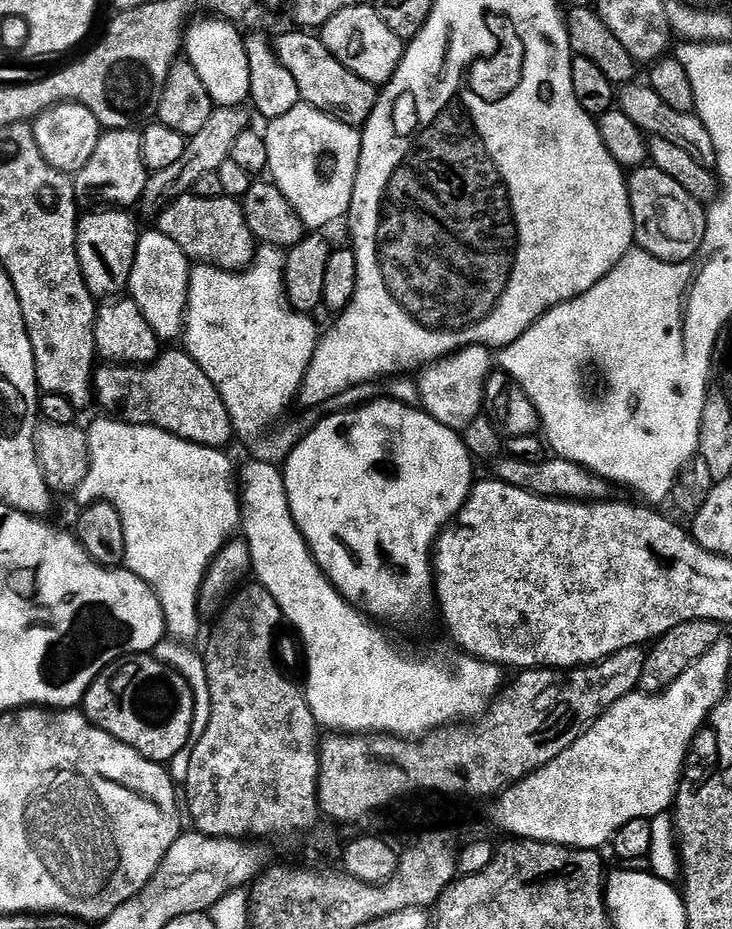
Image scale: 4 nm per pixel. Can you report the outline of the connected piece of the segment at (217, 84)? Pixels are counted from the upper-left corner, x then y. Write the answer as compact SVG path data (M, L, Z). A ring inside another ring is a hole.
M206 18L201 24L196 24L187 29L182 40L182 52L192 63L195 79L199 87L213 100L220 110L232 110L249 95L248 74L246 71L246 61L242 51L242 44L236 41L236 36L232 33L233 26L227 19Z

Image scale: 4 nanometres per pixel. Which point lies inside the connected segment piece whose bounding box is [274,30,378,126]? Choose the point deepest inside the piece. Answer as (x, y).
(322, 82)

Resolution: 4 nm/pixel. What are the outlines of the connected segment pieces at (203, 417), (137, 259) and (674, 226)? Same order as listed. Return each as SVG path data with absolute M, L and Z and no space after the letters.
M179 350L180 352L164 352L161 351L157 355L156 359L151 364L145 364L143 366L100 366L97 367L94 372L94 400L98 405L101 404L105 408L103 410L109 417L115 417L117 420L122 420L126 423L132 424L145 424L150 427L158 427L164 431L168 431L172 435L176 435L178 438L189 440L191 443L198 443L203 448L223 449L224 443L228 439L233 439L234 433L232 430L232 420L228 417L228 411L226 410L224 403L222 402L220 395L213 384L206 378L206 374L191 358L189 358L187 351Z
M152 230L145 236L143 233L137 239L128 269L126 292L157 341L172 340L175 336L177 339L181 335L184 307L188 304L186 273L189 268L188 257L160 231Z
M651 166L631 169L626 180L626 195L632 218L631 235L635 247L661 262L684 260L698 248L698 224L692 217L689 197L662 170Z

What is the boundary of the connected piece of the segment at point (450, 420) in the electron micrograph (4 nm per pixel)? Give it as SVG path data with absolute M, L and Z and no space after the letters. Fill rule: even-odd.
M471 344L469 348L461 348L458 354L437 360L435 364L429 364L419 373L420 376L420 401L419 407L434 417L439 424L445 424L448 428L464 429L481 415L484 403L484 383L489 378L494 368L494 356L483 344ZM461 392L464 401L460 404L460 413L452 416L456 408L456 395Z

